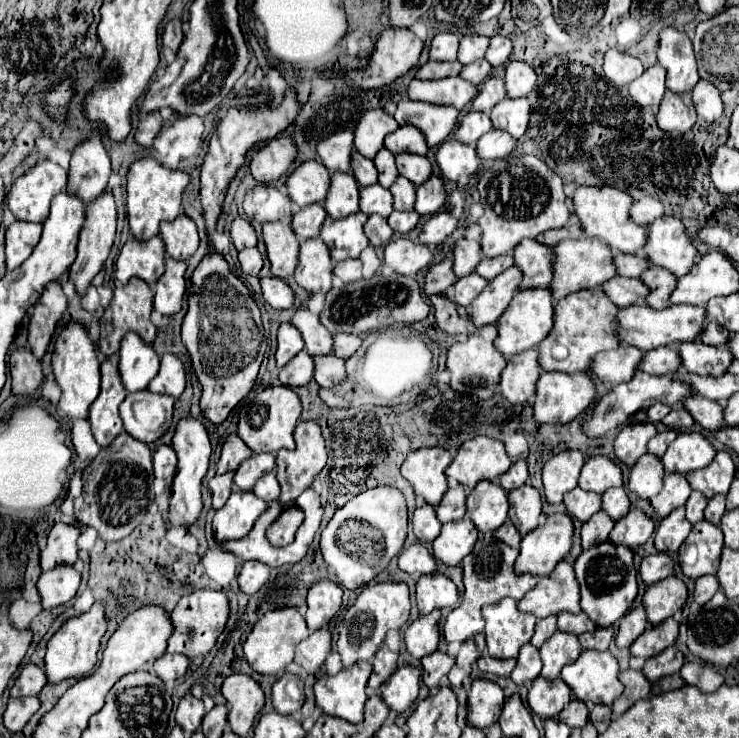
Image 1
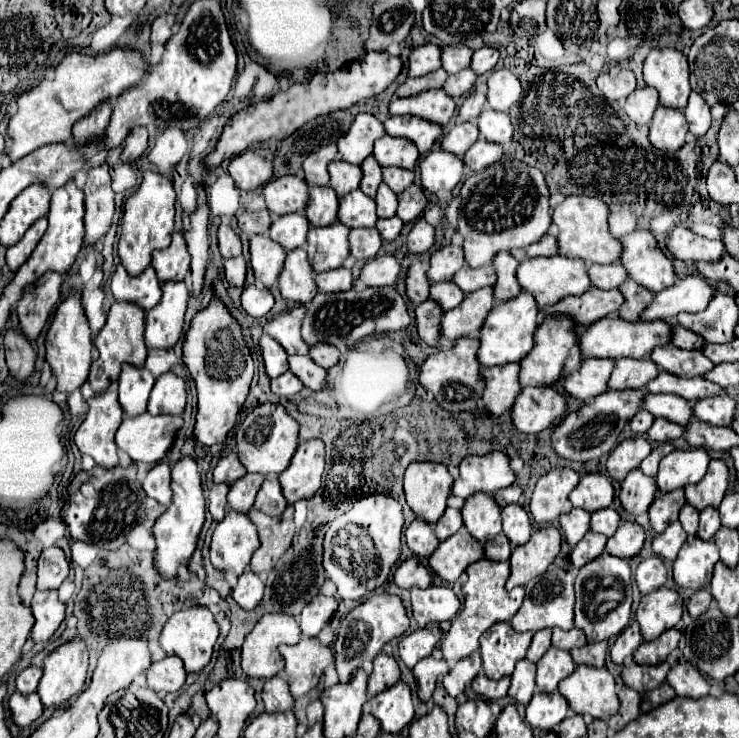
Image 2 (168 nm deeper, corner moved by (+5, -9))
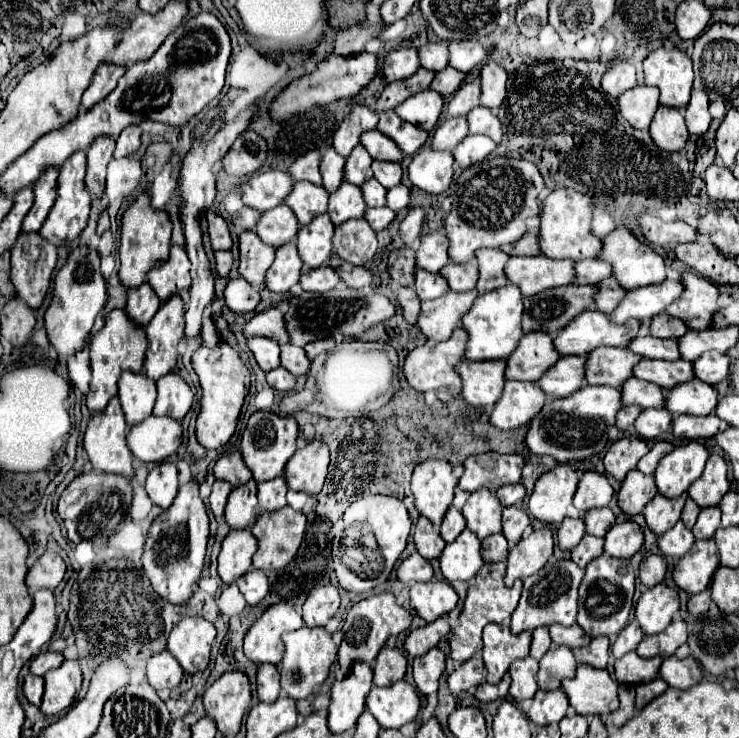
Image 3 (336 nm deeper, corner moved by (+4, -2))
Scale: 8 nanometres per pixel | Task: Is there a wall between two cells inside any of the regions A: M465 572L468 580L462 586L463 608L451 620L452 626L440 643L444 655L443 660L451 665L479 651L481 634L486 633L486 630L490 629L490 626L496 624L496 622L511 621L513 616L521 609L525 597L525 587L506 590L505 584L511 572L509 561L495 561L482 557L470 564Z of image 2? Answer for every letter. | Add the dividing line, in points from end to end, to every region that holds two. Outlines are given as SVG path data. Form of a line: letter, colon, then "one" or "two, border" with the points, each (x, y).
A: one

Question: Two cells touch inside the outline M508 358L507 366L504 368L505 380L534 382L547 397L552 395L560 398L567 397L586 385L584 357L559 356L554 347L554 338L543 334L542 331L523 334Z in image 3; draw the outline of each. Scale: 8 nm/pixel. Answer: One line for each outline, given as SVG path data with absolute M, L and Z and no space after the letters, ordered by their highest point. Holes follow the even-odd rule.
M535 331L523 334L511 352L504 368L506 381L534 382L544 375L560 356L554 347L554 338Z
M560 356L555 364L544 372L544 375L534 381L547 397L555 395L563 398L572 395L584 382L584 357Z

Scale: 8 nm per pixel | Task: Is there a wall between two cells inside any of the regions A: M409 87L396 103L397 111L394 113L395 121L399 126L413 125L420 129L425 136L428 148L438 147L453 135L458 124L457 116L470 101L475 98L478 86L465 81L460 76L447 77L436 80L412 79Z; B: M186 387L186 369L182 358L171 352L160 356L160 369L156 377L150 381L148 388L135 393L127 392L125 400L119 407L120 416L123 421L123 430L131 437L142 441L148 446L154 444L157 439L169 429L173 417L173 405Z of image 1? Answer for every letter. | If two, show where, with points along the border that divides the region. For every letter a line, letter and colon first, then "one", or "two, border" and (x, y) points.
A: two, border (404, 96), (413, 100), (432, 102), (439, 105), (451, 105), (459, 110)
B: two, border (148, 388), (153, 392), (168, 394), (175, 398)

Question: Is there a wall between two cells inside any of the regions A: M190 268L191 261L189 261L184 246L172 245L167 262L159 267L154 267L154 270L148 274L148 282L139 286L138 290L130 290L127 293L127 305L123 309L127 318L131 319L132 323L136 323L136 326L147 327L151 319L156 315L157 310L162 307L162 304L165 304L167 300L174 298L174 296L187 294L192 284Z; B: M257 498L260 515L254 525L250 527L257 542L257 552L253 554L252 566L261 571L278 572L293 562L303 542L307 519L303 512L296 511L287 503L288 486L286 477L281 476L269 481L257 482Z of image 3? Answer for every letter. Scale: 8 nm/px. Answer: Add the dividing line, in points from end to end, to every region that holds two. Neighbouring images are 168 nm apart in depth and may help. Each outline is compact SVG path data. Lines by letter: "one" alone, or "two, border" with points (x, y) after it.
A: two, border (148, 281), (154, 295), (162, 303)
B: two, border (288, 504), (281, 508), (260, 512)

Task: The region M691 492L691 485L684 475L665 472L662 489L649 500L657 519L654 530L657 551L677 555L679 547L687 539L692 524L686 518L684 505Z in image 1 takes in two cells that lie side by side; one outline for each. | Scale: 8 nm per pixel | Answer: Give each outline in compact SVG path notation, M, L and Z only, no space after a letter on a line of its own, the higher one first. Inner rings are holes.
M665 472L662 489L649 500L655 519L660 521L676 507L684 506L691 492L691 485L684 475Z
M676 507L667 514L667 517L657 521L654 530L654 544L657 551L667 554L678 554L678 549L687 539L692 528L691 522L686 518L686 507Z

